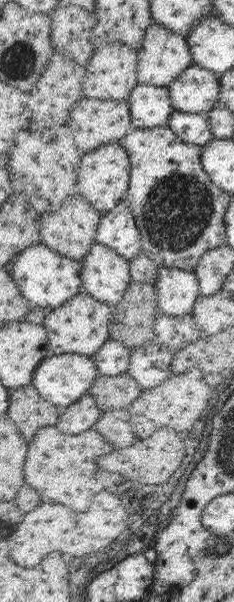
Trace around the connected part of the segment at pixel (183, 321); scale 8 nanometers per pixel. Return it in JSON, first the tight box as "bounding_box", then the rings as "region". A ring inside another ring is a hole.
{"bounding_box":[155,313,203,351],"region":[[[161,313],[155,323],[155,335],[159,343],[179,351],[201,338],[203,331],[192,315],[175,318]]]}

